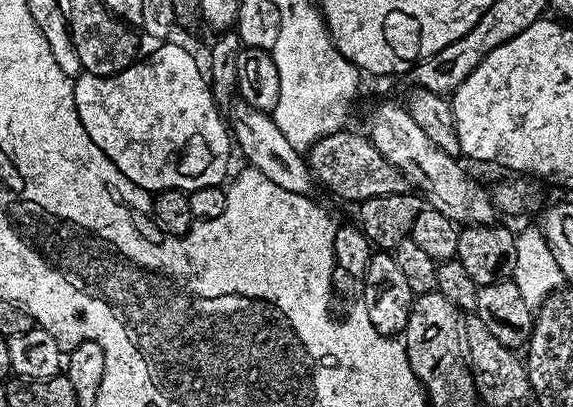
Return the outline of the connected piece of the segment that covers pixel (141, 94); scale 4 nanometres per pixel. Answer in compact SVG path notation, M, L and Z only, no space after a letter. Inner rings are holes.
M159 44L155 51L148 58L140 57L138 60L126 66L119 74L110 74L109 76L97 76L96 74L80 73L79 77L73 82L73 100L77 104L77 116L81 116L81 124L85 124L85 132L89 132L89 140L125 172L133 184L137 184L142 190L148 192L158 192L161 190L181 190L190 192L197 188L209 188L210 186L223 186L228 177L227 165L231 162L231 150L233 154L233 138L229 133L228 123L219 107L215 105L214 98L211 95L211 88L204 71L199 71L199 62L183 46L167 46L171 44Z

